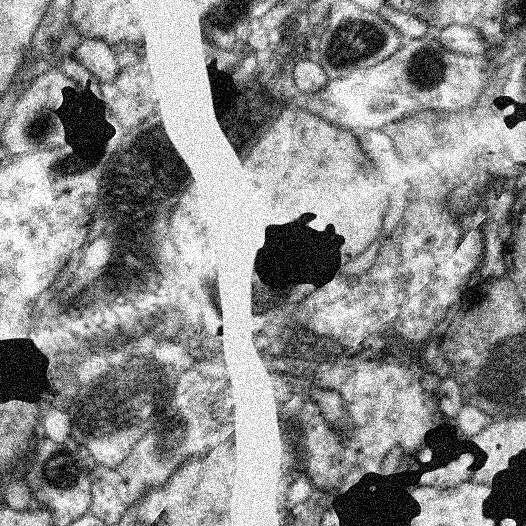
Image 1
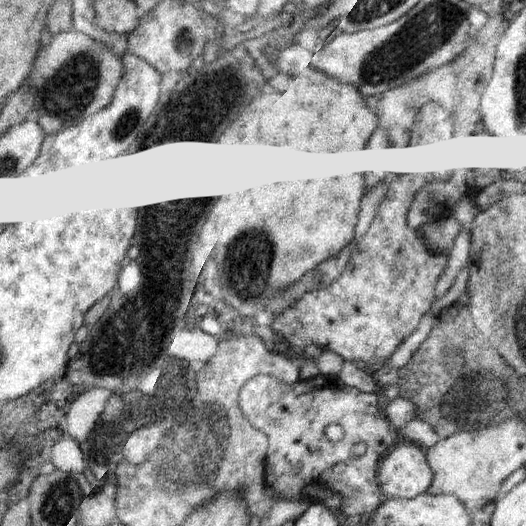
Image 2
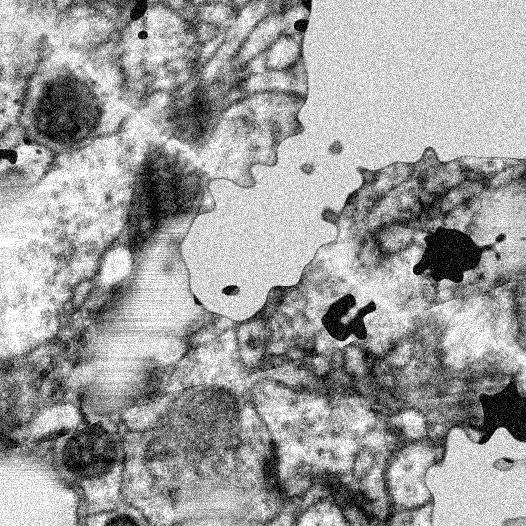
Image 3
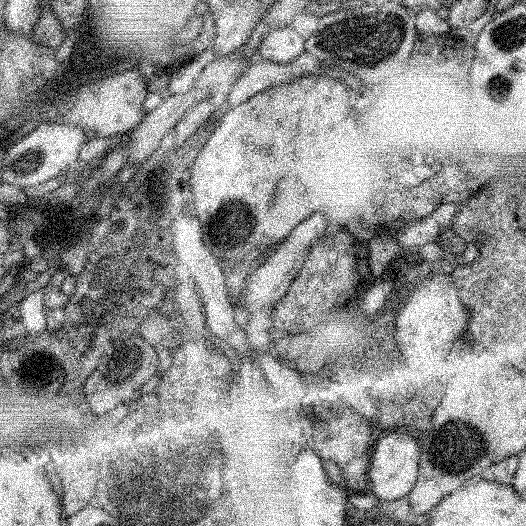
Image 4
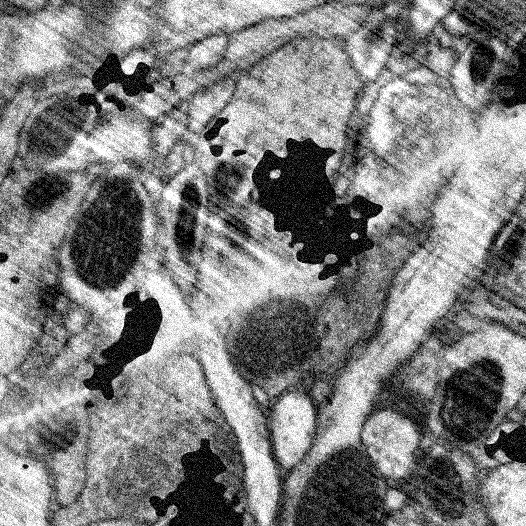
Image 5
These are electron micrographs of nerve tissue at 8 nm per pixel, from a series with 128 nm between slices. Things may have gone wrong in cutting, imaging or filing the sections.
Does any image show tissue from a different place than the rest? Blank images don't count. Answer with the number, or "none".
none

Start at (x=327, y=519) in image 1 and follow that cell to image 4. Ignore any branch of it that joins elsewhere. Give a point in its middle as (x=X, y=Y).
(x=321, y=510)

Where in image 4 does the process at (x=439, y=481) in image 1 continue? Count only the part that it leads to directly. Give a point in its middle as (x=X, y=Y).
(x=395, y=470)

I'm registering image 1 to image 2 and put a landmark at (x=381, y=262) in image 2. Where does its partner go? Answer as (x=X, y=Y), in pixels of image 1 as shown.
(x=406, y=256)

